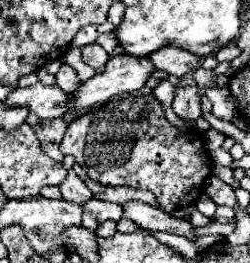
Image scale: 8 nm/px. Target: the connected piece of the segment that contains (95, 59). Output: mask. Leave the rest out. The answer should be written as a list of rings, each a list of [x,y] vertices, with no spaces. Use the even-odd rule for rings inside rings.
[[[96,42],[94,44],[88,44],[88,46],[84,46],[82,48],[82,60],[88,64],[88,66],[92,66],[94,70],[102,70],[104,68],[104,64],[108,62],[108,54],[106,54],[106,50],[102,48],[102,46],[98,46]]]

